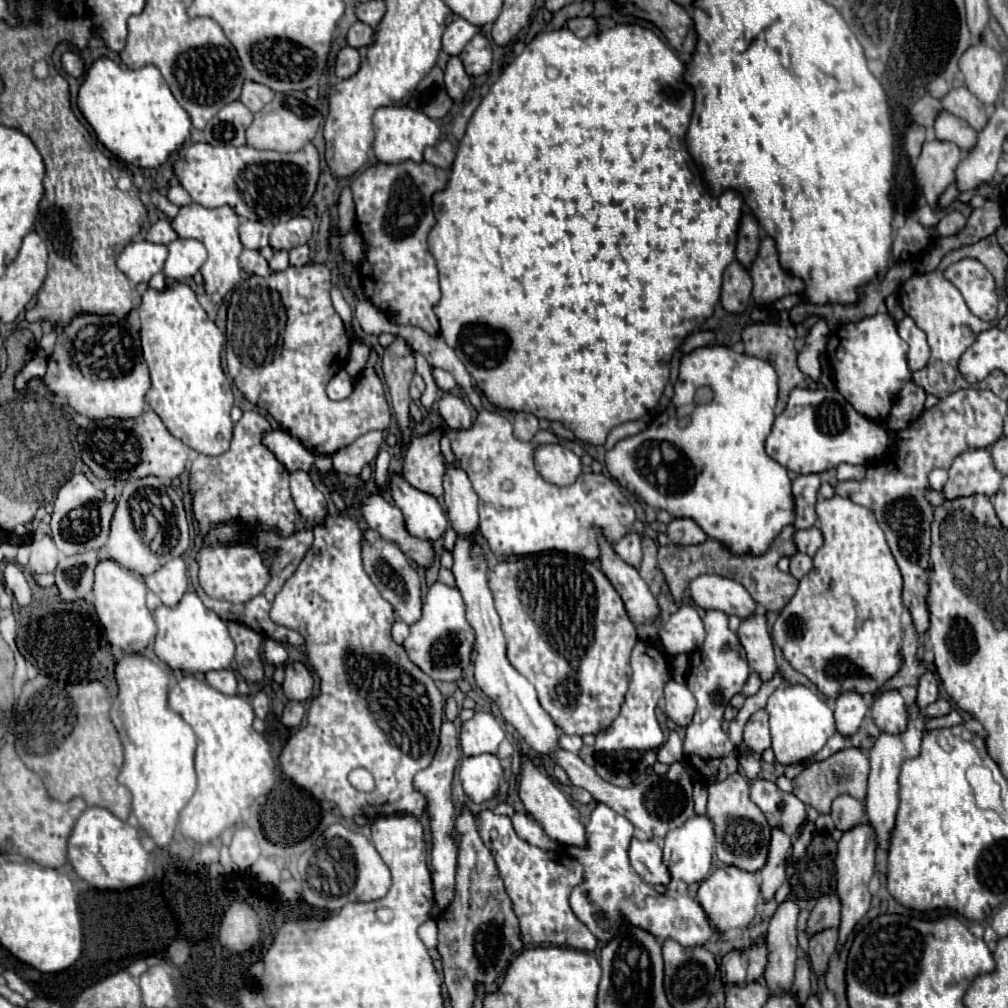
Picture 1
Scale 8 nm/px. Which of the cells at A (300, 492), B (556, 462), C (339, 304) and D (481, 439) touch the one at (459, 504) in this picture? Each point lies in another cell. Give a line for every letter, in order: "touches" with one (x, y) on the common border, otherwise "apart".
A: apart
B: apart
C: apart
D: touches (467, 474)

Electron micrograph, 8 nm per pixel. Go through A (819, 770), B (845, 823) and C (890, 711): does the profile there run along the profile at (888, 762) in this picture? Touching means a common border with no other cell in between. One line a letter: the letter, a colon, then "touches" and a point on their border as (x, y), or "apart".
A: touches (867, 778)
B: touches (864, 811)
C: touches (901, 731)

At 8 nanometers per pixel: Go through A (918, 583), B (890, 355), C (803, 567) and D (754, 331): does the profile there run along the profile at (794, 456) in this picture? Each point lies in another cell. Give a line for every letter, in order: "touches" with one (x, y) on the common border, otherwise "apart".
A: touches (891, 442)
B: touches (856, 409)
C: apart
D: touches (789, 395)

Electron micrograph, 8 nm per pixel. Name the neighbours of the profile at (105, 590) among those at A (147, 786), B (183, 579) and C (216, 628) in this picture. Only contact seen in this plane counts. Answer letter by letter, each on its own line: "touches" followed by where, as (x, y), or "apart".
A: touches (132, 652)
B: touches (151, 591)
C: touches (154, 609)

